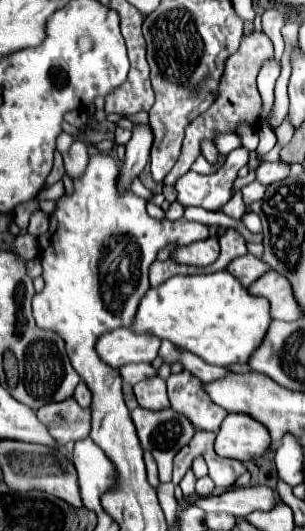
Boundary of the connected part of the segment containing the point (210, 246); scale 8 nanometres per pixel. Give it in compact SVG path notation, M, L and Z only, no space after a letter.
M208 238L208 240L198 240L196 244L188 244L188 246L180 246L174 252L174 260L178 260L180 264L194 264L194 266L208 266L218 258L220 246L218 246L218 238Z

